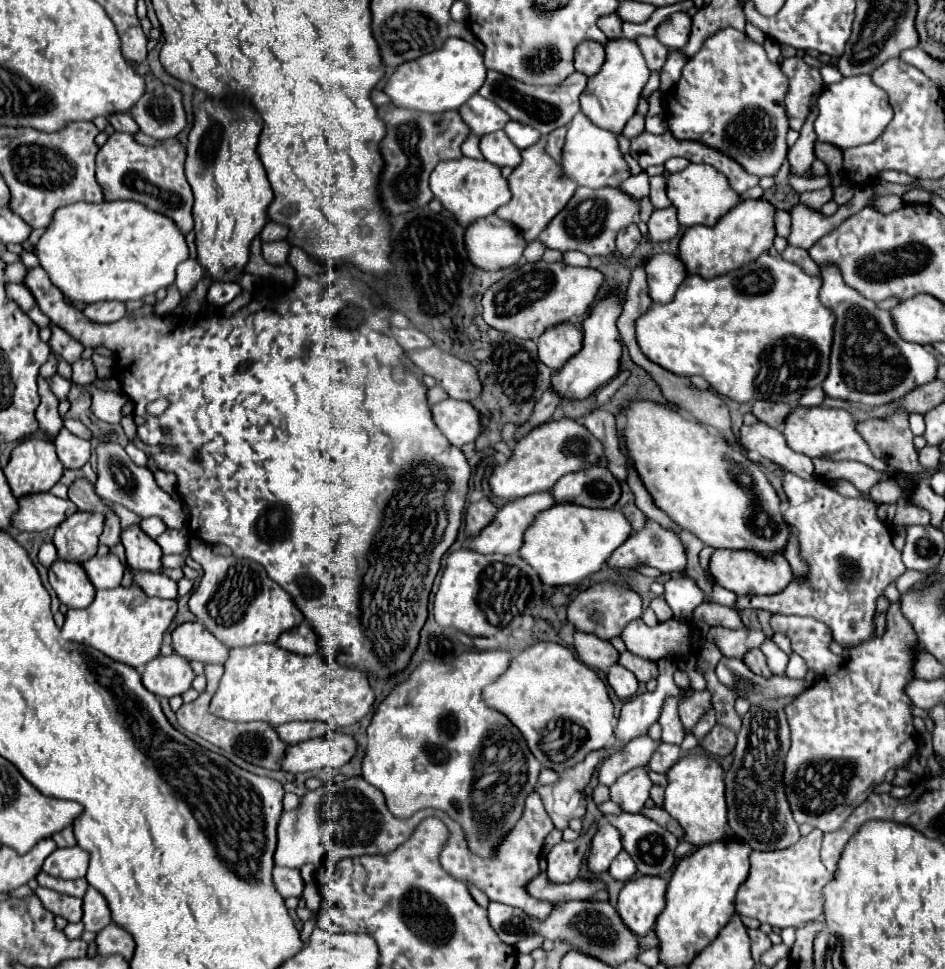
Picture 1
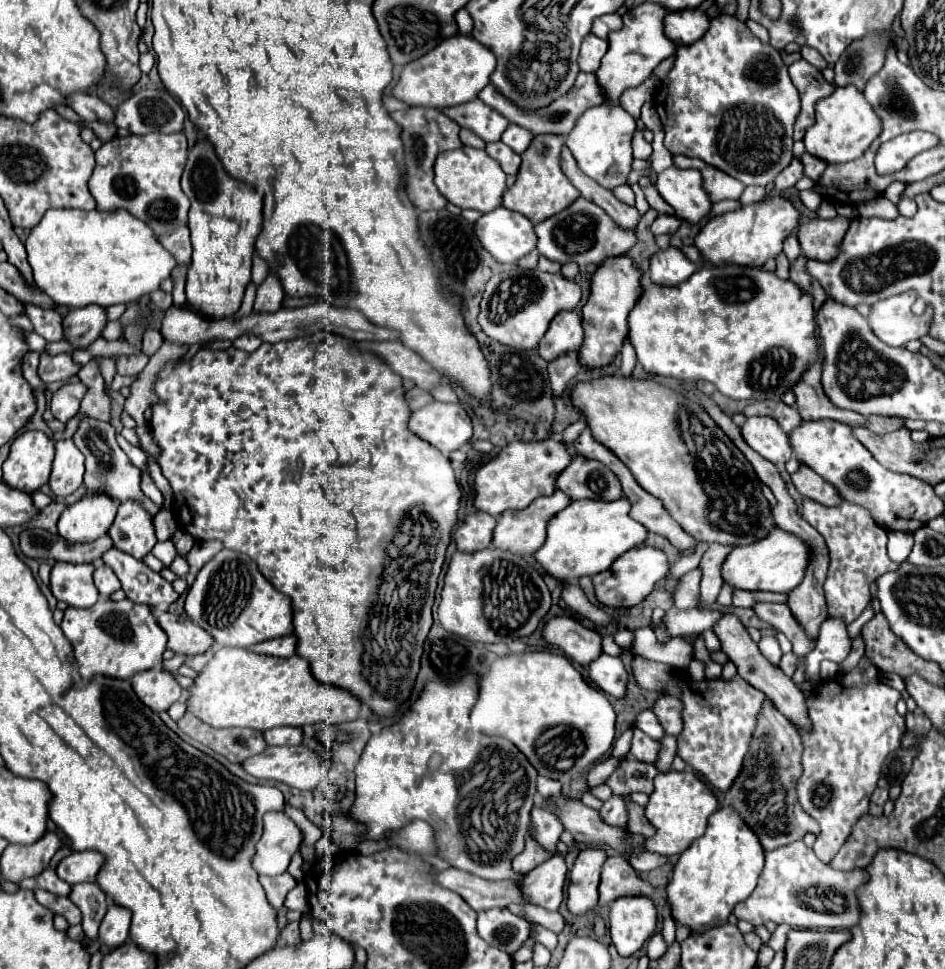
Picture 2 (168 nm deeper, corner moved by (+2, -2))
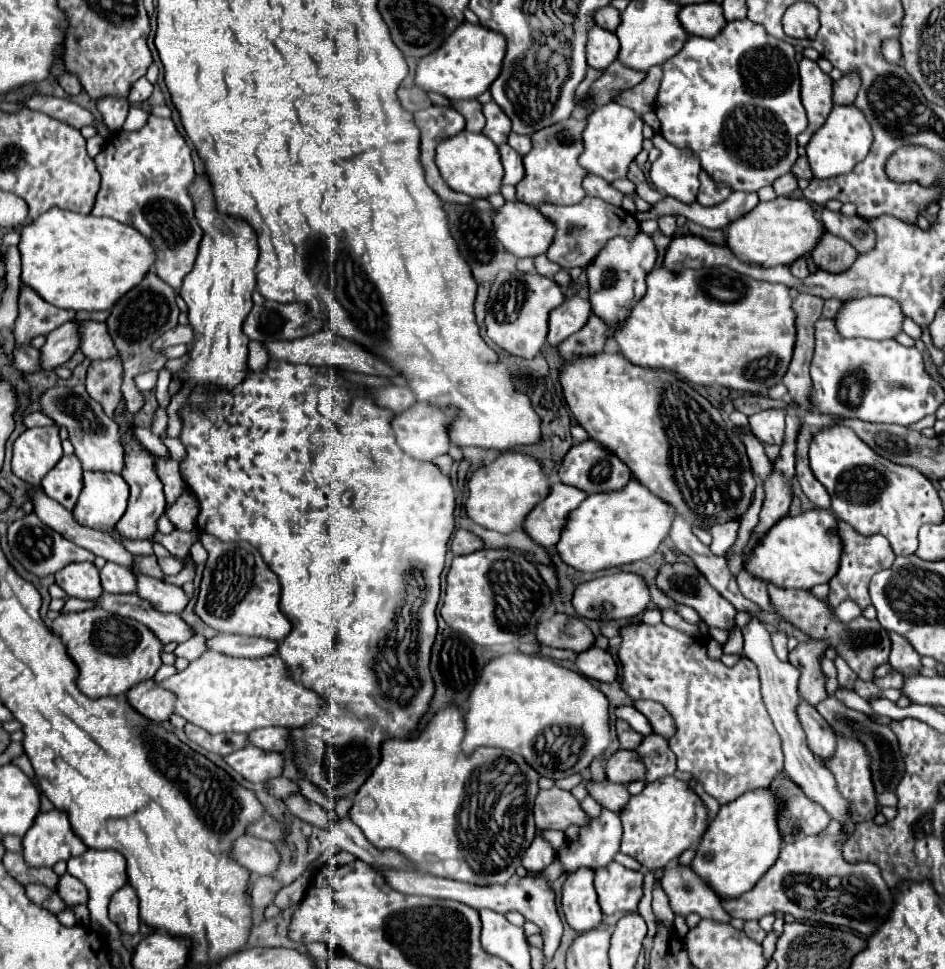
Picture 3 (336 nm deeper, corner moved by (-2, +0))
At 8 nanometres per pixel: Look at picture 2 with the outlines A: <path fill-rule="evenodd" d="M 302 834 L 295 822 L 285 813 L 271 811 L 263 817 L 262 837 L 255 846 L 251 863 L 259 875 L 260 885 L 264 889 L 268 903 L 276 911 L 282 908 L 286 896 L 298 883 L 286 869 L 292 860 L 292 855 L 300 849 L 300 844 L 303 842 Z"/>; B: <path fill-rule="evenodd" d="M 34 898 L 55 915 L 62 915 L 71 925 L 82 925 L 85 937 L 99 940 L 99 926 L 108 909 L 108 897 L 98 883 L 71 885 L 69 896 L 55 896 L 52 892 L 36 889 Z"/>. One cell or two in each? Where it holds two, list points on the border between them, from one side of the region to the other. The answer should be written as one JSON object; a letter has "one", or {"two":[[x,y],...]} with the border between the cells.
{"A":{"two":[[286,871],[277,875],[259,875]]},"B":{"two":[[69,896],[69,899],[81,911],[81,923]]}}

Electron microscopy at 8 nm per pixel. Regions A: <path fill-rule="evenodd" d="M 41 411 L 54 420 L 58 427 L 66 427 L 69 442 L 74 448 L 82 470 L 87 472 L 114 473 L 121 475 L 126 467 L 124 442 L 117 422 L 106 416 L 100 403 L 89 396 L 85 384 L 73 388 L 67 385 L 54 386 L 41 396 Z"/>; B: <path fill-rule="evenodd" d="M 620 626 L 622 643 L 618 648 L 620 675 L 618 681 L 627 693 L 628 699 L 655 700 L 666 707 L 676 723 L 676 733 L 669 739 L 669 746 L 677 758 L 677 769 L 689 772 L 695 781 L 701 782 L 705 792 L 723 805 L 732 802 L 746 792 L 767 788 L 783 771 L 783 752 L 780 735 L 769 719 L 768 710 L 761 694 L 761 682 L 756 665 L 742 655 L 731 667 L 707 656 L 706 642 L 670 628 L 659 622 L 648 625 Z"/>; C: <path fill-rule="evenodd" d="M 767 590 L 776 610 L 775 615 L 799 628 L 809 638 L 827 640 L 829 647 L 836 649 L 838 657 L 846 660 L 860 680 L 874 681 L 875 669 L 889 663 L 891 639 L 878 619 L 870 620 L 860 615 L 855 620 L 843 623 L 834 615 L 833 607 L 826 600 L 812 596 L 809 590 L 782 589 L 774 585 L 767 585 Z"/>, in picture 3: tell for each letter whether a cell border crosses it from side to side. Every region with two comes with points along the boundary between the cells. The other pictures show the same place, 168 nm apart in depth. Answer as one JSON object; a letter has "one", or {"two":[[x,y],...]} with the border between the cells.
{"A":"one","B":"one","C":"one"}

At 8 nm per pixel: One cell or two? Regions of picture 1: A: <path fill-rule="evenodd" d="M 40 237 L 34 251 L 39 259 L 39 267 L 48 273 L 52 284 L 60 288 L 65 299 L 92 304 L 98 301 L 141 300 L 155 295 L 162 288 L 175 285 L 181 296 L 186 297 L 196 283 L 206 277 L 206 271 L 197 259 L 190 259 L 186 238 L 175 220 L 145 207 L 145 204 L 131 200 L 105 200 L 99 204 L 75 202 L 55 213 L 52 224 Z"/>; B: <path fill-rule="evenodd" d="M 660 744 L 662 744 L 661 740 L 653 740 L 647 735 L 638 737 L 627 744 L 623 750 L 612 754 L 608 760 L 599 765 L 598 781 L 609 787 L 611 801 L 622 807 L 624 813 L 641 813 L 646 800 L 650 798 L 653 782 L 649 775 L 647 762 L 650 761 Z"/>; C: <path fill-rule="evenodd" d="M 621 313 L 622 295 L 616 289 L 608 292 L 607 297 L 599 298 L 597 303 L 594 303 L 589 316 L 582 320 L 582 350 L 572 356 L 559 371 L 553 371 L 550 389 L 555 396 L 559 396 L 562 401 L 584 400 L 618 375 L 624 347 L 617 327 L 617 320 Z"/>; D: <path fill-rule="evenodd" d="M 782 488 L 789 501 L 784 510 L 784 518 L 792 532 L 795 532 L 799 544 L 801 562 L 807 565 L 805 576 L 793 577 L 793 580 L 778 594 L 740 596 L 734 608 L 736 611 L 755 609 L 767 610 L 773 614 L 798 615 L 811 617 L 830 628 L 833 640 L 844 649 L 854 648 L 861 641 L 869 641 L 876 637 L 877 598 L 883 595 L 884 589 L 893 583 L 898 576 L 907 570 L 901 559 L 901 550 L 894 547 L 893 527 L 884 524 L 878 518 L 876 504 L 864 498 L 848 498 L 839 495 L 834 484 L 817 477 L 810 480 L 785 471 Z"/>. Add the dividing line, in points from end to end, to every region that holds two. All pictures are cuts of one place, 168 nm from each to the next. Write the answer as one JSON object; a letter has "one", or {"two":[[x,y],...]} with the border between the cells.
{"A":{"two":[[189,259],[182,261],[176,267],[175,284]]},"B":{"two":[[646,765],[632,767],[608,786]]},"C":"one","D":"one"}

